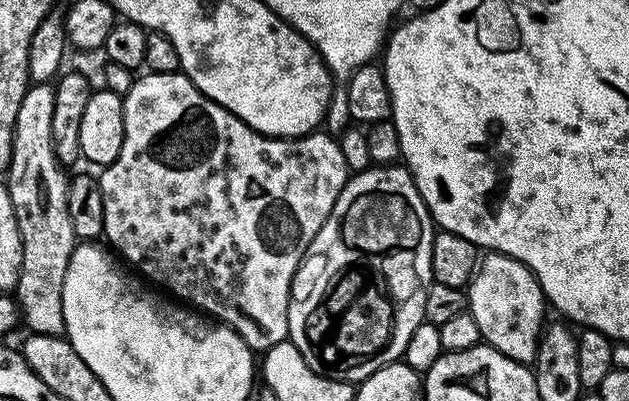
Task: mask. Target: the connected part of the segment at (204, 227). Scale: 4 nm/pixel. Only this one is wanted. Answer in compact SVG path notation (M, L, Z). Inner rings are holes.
M157 71L144 73L141 79L139 76L133 82L131 89L122 98L124 101L122 153L118 153L116 160L109 163L98 175L104 214L103 238L109 239L107 242L111 250L125 264L135 268L149 284L199 309L213 320L233 327L253 352L263 353L274 345L285 342L288 339L288 302L292 296L292 278L296 276L300 262L304 260L304 254L308 252L310 241L314 241L318 229L322 229L326 217L330 217L334 209L334 201L338 201L338 193L342 193L350 177L346 157L342 157L339 142L333 136L331 139L330 136L323 135L323 130L320 129L313 131L310 135L297 135L294 139L263 135L262 132L255 131L250 125L246 125L234 113L230 113L225 107L215 103L213 99L206 98L183 73L158 73Z

